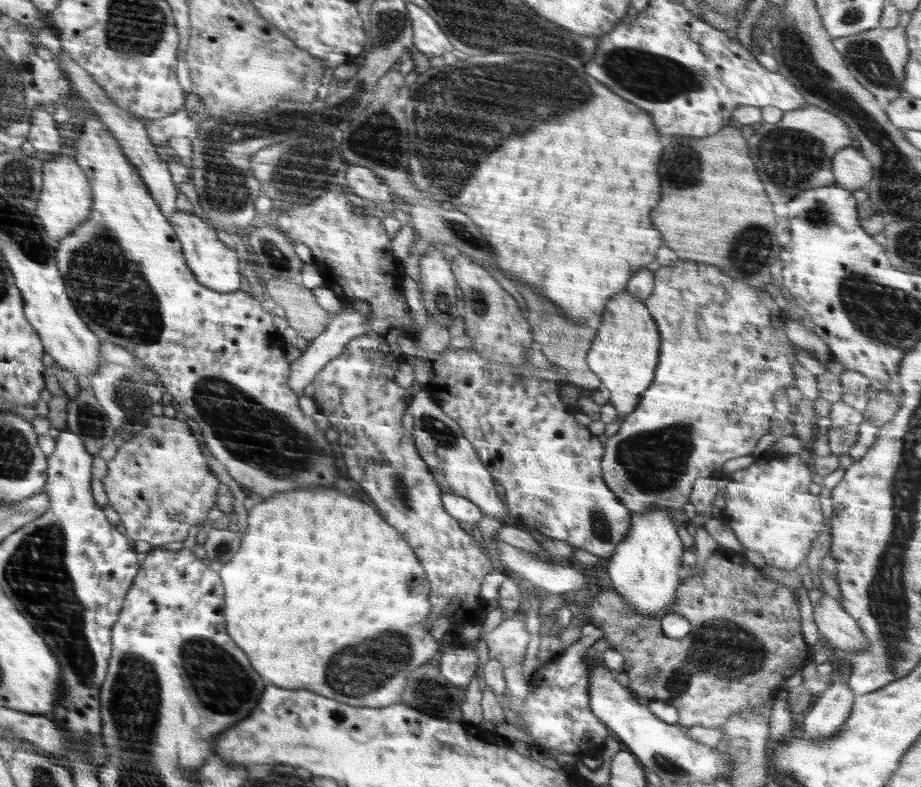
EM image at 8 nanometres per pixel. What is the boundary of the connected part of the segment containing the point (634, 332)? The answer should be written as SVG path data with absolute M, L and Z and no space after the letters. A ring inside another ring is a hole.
M624 291L616 293L606 303L602 324L596 330L587 354L587 365L600 377L601 384L610 391L608 401L616 412L628 416L652 384L660 354L660 333L644 301Z

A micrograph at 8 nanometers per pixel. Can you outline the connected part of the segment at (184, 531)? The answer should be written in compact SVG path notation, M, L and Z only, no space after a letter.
M165 415L150 418L136 436L117 448L114 458L107 462L107 475L101 482L108 495L108 504L120 515L128 537L135 542L147 541L152 546L184 542L192 526L201 527L208 520L210 510L216 506L216 492L221 483L208 467L208 460L192 428L185 421Z

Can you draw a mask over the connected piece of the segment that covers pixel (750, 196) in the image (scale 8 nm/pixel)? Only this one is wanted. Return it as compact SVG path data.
M727 124L716 134L707 137L675 137L675 140L670 140L670 144L664 146L664 156L660 158L658 166L662 198L652 210L650 218L662 232L663 244L674 250L680 260L708 263L744 284L770 287L770 266L779 258L781 251L776 239L776 230L779 231L780 227L776 226L772 212L774 204L764 194L762 180L756 174L756 164L750 158L750 149L747 140L742 137L741 129Z

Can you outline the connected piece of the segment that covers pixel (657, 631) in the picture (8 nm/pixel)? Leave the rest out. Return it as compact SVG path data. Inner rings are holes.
M718 551L713 556L710 556L706 563L705 570L702 573L703 576L684 575L676 588L674 601L672 601L670 605L666 605L664 609L660 609L660 611L656 613L656 617L644 617L644 615L636 613L636 611L632 609L632 605L616 590L613 590L612 587L609 590L604 590L596 594L592 601L583 608L588 622L598 625L598 628L604 631L604 638L611 644L612 649L620 652L625 659L623 673L629 679L628 688L636 694L636 697L646 696L646 698L652 701L664 701L672 704L672 706L676 707L678 712L680 712L678 714L678 725L686 728L698 725L712 728L720 727L725 724L726 720L728 720L732 714L738 714L738 712L742 712L742 710L752 710L752 708L764 706L764 704L774 696L774 692L776 692L780 686L786 684L786 680L788 680L790 676L796 674L796 672L800 672L800 670L802 671L804 665L810 661L810 646L806 644L803 636L797 594L793 588L788 588L788 586L784 586L784 584L778 584L778 582L769 580L758 568L755 568L748 562L744 556L730 551ZM668 612L676 612L676 614L680 614L680 616L683 616L690 622L690 631L683 638L669 639L668 636L664 635L660 620L663 616L666 616Z

